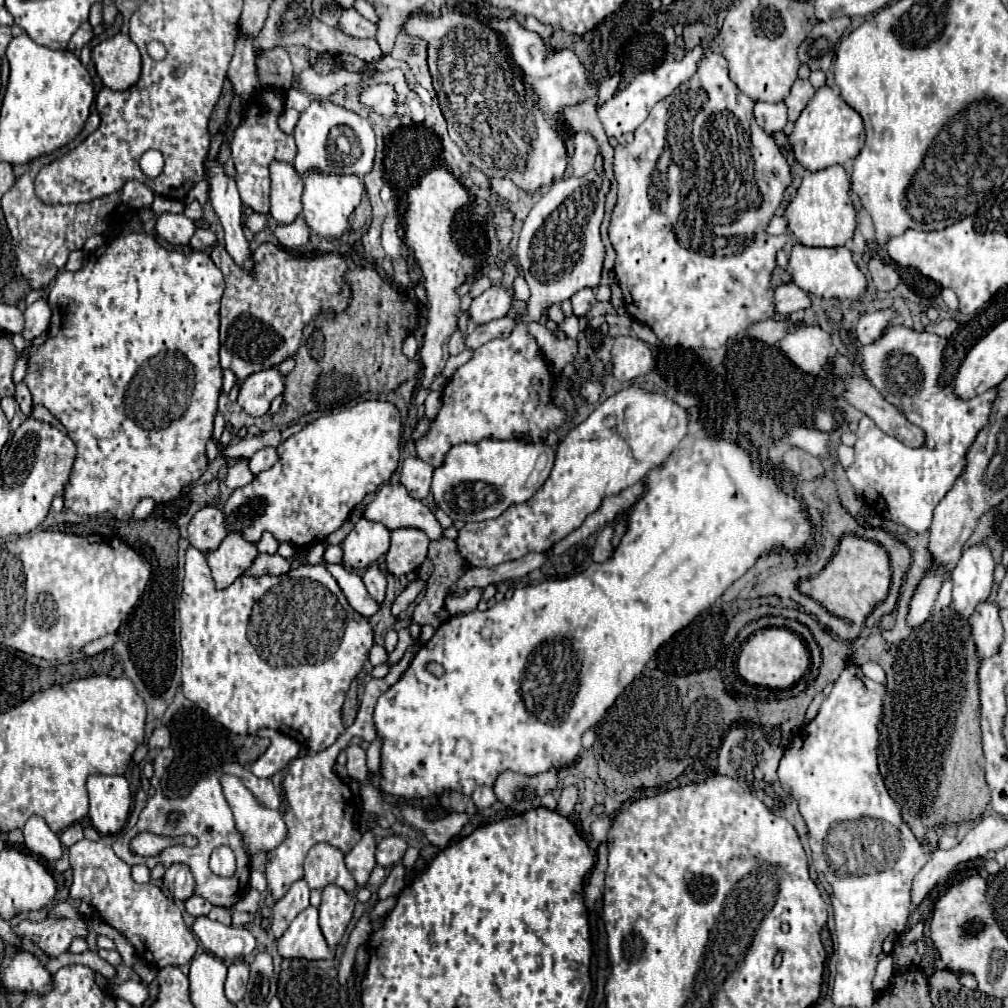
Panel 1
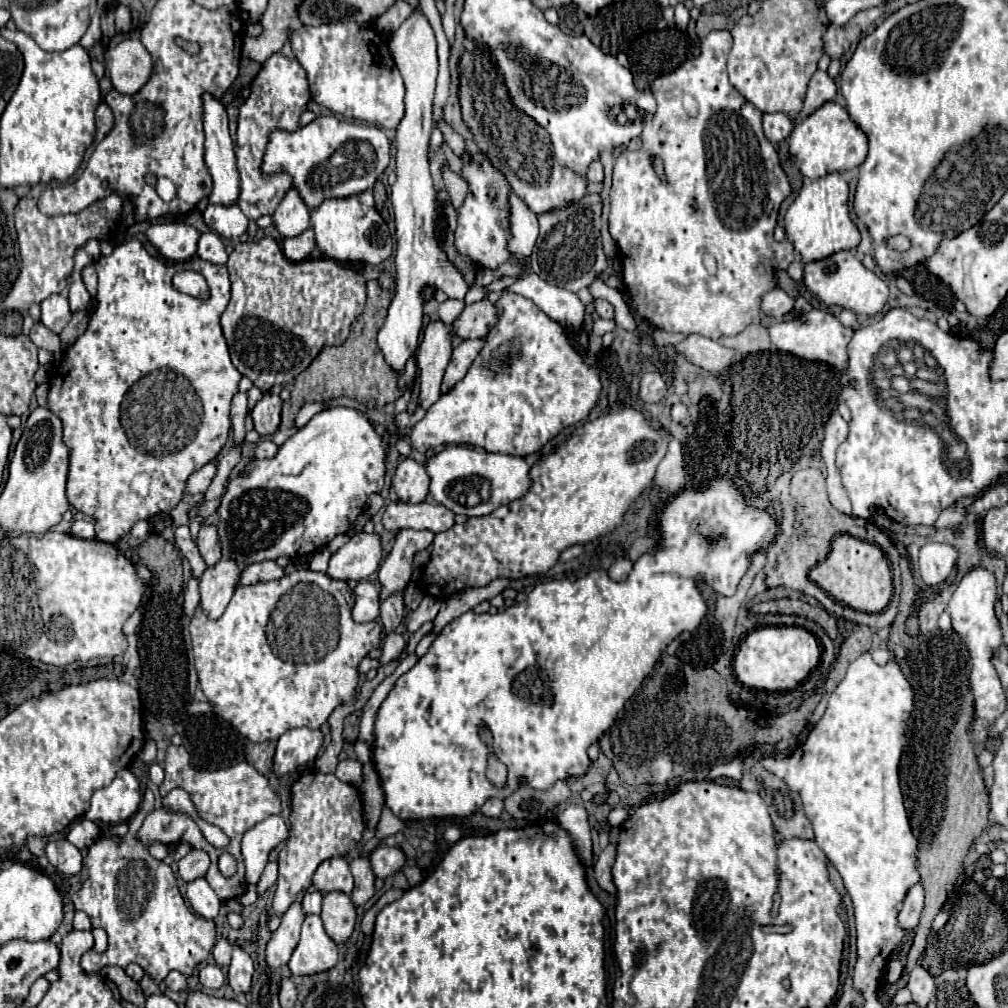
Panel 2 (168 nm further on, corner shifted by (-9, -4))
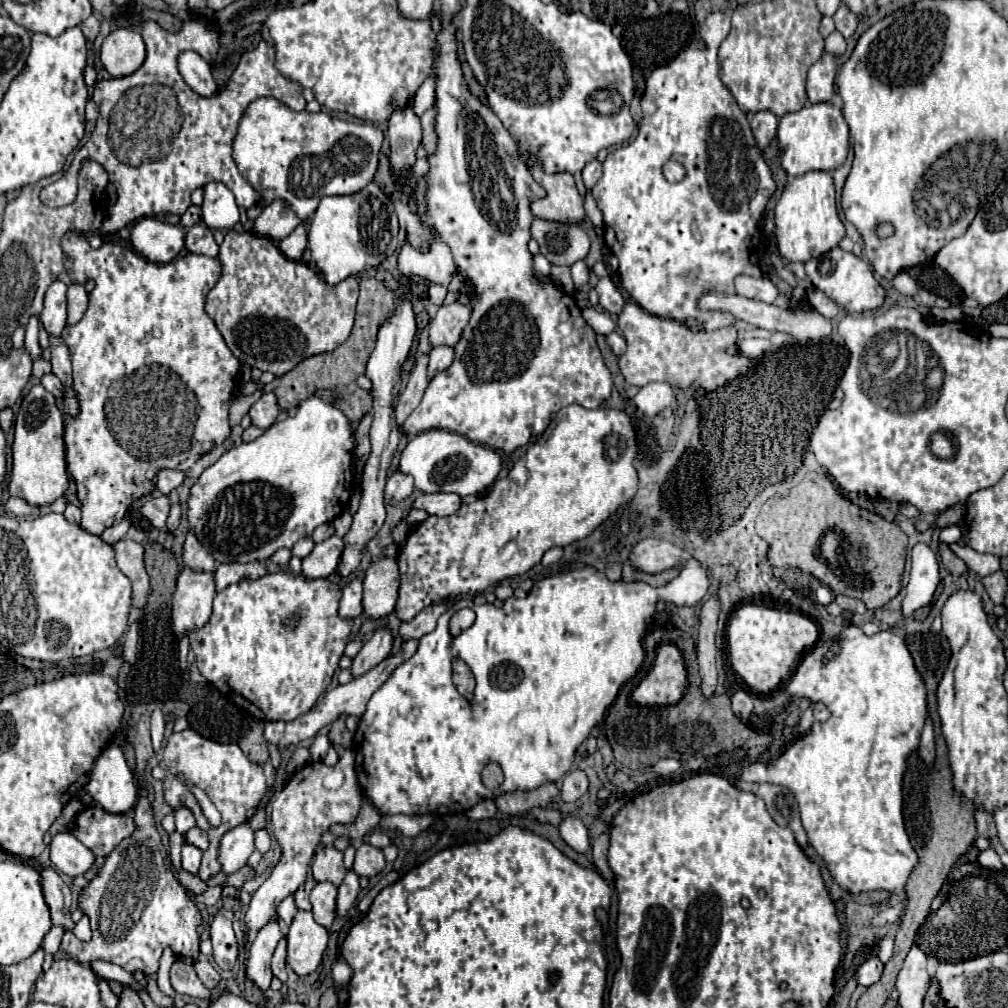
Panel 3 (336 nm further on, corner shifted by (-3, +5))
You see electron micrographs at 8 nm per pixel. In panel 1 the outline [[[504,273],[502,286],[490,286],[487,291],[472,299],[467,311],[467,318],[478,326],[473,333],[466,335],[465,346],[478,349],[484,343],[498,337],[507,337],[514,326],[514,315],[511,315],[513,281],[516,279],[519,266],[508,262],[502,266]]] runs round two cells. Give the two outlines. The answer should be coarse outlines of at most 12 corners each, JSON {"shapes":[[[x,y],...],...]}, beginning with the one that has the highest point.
{"shapes":[[[502,266],[502,286],[472,299],[466,316],[477,326],[511,314],[519,266]],[[514,315],[478,325],[466,335],[465,346],[478,349],[498,337],[507,337],[514,326]]]}

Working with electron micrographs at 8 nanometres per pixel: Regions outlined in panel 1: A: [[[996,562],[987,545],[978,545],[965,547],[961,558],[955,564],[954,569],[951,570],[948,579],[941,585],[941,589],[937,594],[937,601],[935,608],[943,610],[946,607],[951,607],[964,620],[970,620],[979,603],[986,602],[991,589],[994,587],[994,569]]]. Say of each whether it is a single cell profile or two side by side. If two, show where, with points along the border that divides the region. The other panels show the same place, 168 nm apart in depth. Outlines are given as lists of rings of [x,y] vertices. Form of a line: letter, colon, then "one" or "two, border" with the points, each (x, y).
A: two, border (949, 576), (952, 584), (950, 605)

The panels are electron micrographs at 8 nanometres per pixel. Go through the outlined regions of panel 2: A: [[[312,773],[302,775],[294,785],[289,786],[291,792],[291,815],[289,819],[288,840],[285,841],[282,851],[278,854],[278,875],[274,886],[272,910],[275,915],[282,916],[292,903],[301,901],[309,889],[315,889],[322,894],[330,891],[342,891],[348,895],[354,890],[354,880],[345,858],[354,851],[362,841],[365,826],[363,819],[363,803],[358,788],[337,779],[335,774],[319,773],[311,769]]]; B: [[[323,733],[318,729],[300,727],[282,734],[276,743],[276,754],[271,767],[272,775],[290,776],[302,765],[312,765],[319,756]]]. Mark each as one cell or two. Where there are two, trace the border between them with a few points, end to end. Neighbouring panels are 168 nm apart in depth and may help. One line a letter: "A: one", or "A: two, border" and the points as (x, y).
A: two, border (344, 858), (338, 855), (326, 858), (312, 875), (312, 888)
B: one

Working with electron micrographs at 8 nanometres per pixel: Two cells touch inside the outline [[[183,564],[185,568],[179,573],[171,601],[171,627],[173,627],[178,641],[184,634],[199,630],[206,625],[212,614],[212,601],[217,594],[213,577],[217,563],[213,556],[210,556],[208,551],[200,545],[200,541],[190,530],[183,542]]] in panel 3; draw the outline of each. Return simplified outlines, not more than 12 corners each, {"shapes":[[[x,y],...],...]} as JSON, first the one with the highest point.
{"shapes":[[[190,530],[183,542],[183,564],[213,573],[213,556]],[[183,568],[171,601],[178,641],[206,625],[213,573]]]}

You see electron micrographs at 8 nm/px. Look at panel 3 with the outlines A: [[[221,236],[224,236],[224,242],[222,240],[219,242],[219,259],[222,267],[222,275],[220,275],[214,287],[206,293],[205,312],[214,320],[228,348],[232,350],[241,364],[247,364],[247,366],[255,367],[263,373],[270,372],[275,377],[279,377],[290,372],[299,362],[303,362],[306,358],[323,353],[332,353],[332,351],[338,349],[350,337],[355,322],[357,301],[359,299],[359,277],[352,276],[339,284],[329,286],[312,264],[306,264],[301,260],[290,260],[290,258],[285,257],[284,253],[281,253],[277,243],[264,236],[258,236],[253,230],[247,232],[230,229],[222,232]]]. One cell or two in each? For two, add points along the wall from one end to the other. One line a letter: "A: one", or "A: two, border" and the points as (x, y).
A: one

